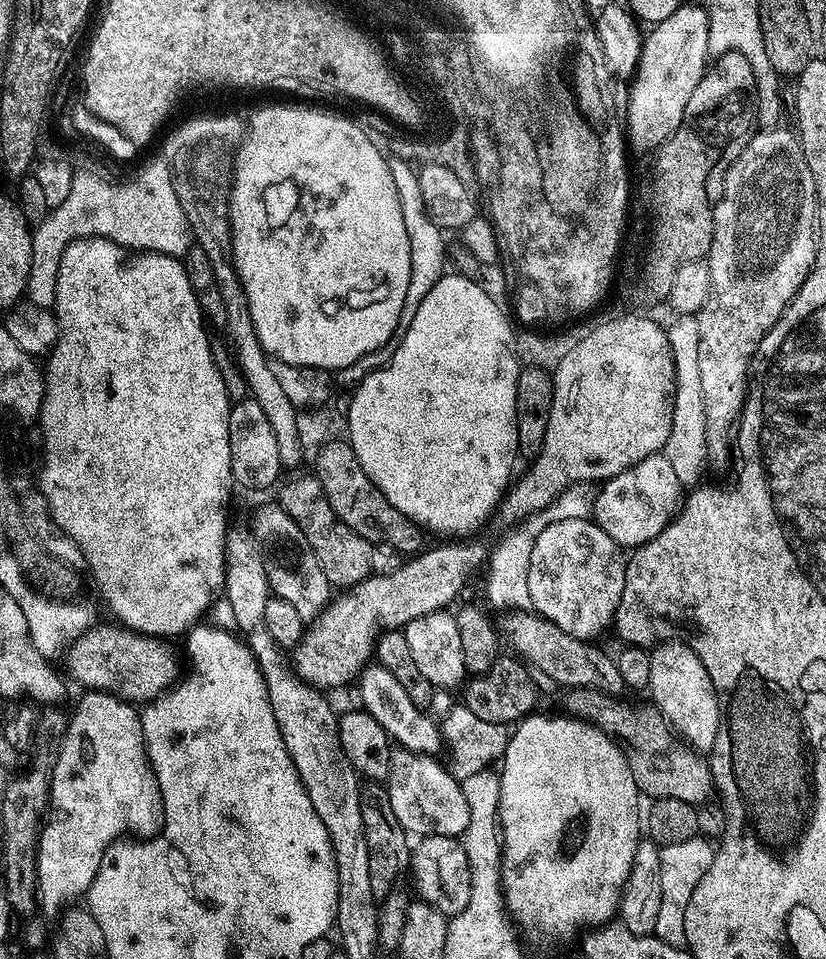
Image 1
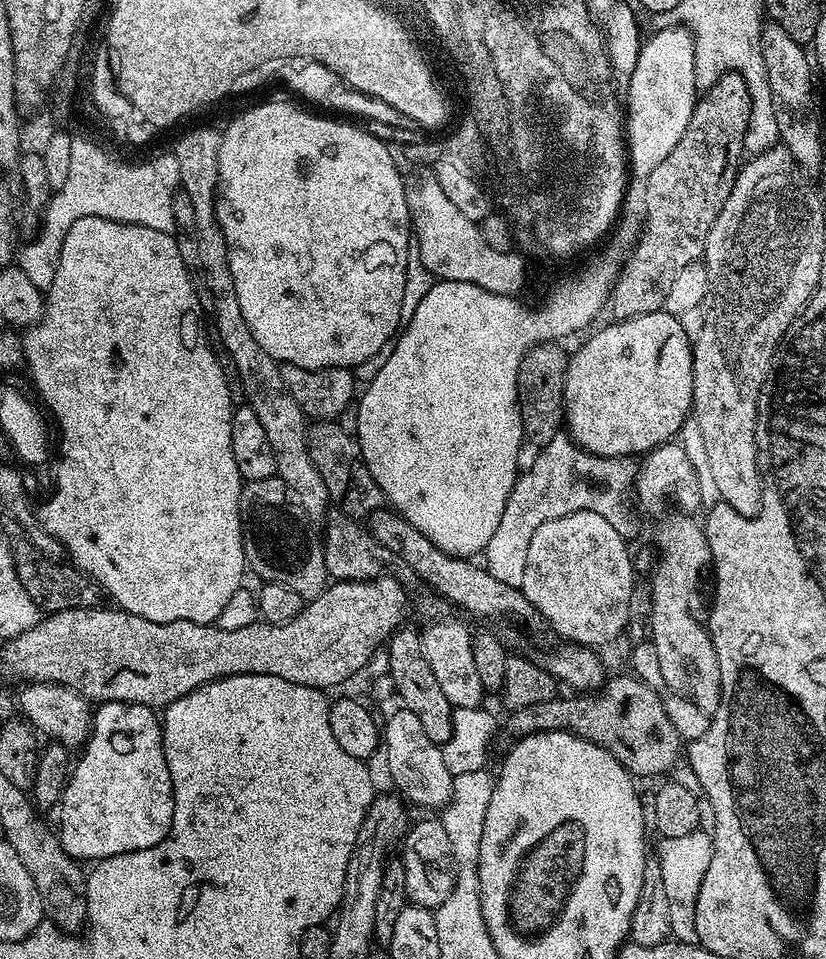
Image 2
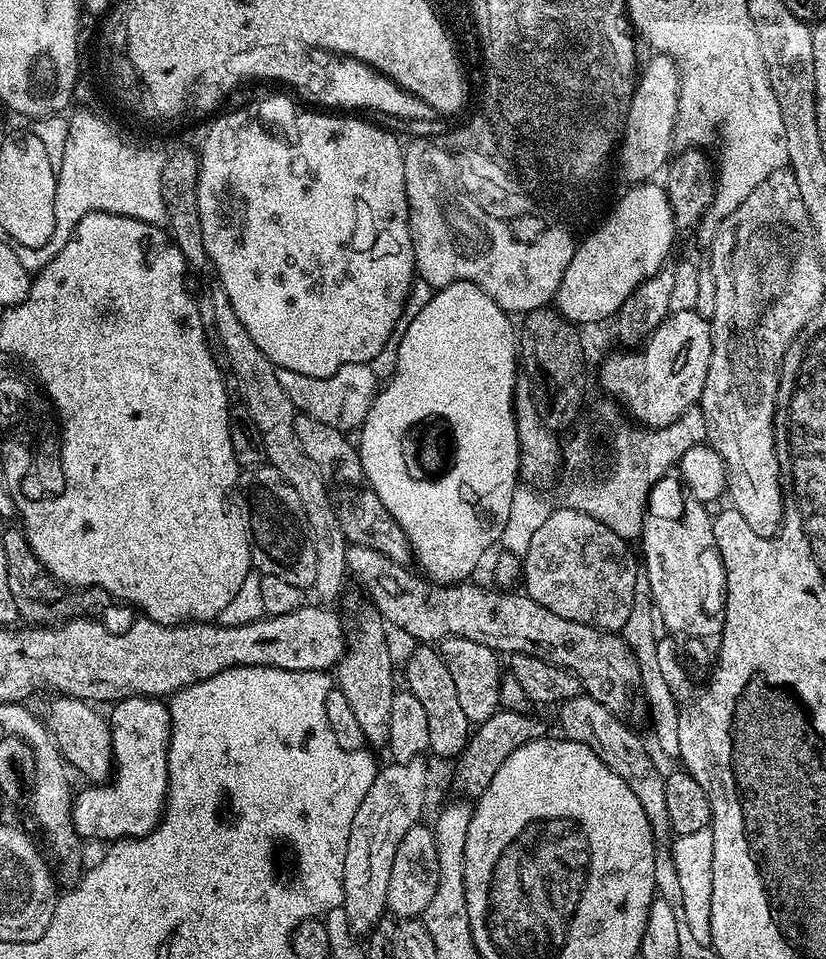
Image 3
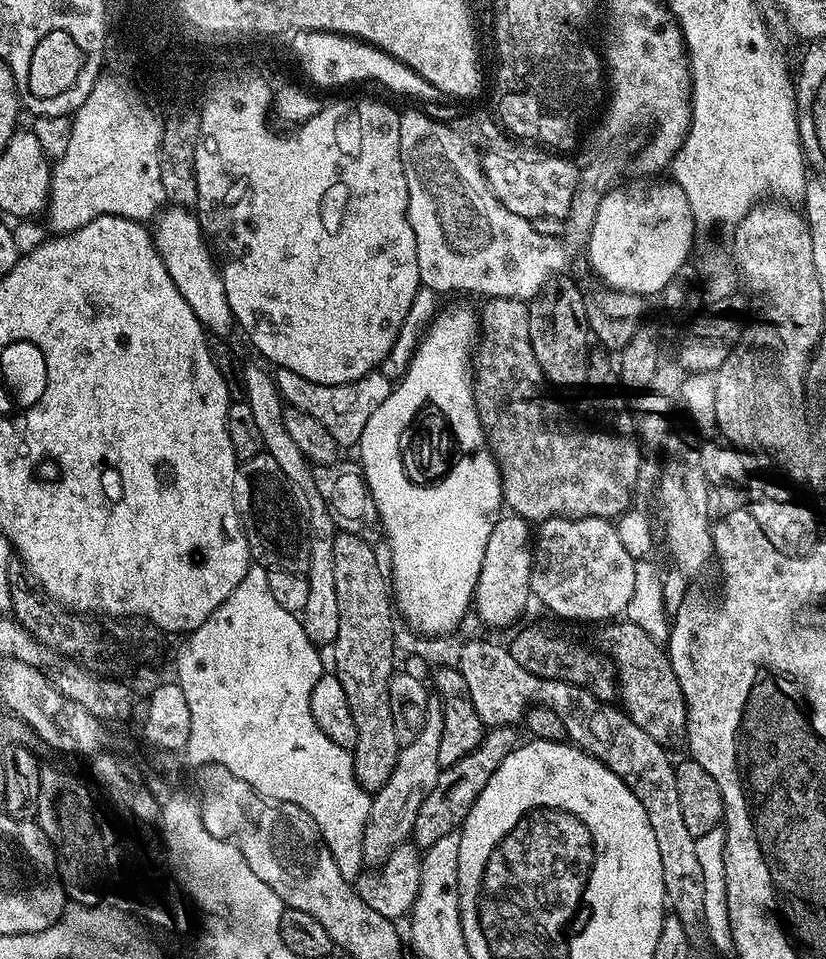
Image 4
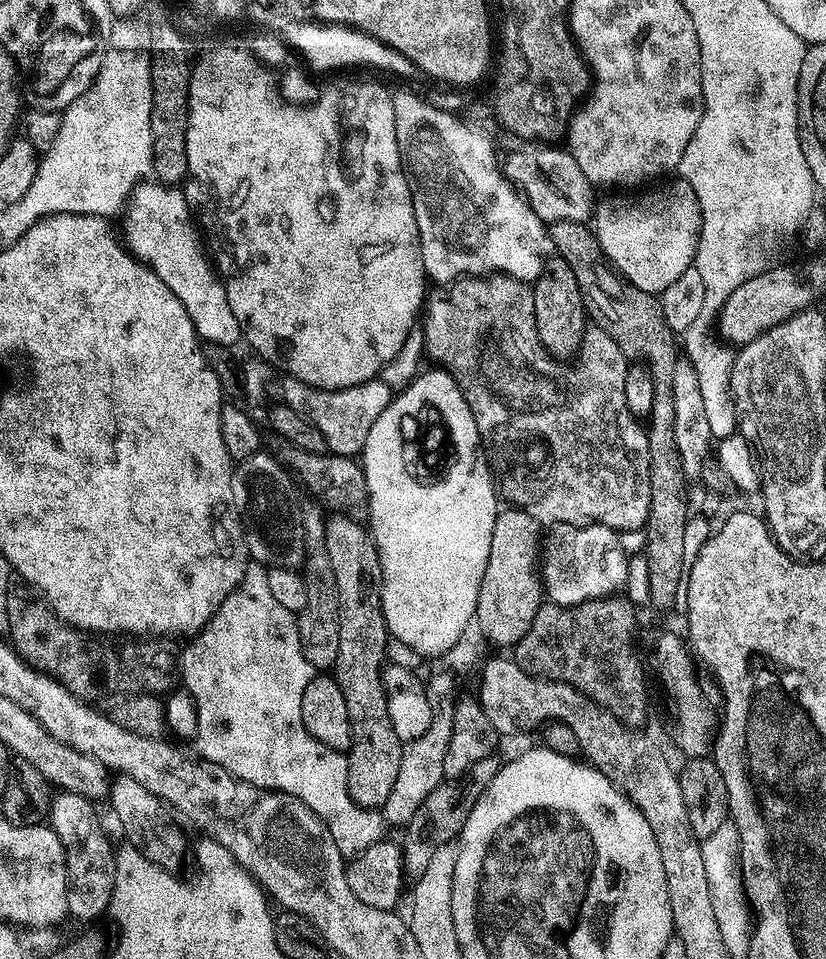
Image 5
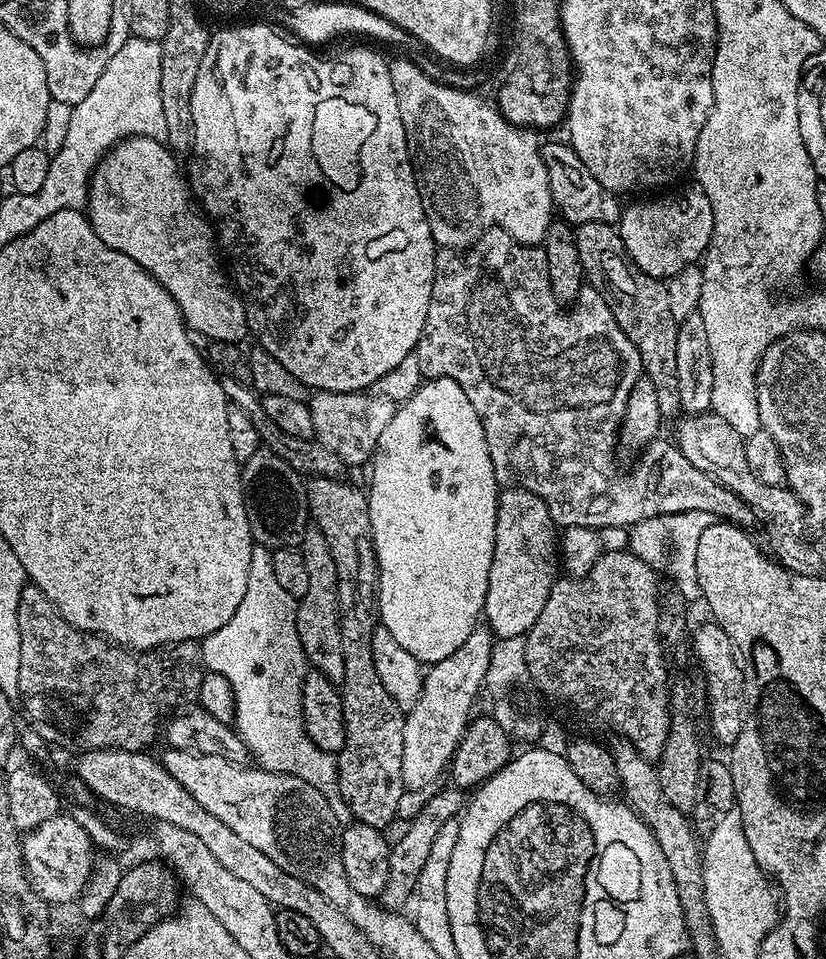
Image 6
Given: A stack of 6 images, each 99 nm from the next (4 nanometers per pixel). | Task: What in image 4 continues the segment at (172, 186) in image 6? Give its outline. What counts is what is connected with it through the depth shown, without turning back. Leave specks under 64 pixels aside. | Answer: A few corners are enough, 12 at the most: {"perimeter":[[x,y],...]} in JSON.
{"perimeter":[[184,206],[155,217],[174,286],[213,337],[234,328],[224,279]]}

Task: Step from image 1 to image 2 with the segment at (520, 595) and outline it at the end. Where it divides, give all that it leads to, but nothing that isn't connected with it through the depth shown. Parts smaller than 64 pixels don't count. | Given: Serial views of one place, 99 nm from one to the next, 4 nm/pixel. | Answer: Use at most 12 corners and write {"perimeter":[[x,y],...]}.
{"perimeter":[[564,430],[517,477],[484,551],[516,588],[543,522],[601,515],[636,532],[635,457]]}

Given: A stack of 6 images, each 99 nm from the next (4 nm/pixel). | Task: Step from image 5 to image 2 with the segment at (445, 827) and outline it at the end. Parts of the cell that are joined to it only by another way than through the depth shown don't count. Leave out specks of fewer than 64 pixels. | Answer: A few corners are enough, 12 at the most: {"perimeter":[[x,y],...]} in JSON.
{"perimeter":[[632,674],[511,713],[512,738],[572,732],[633,777],[682,756],[665,697]]}

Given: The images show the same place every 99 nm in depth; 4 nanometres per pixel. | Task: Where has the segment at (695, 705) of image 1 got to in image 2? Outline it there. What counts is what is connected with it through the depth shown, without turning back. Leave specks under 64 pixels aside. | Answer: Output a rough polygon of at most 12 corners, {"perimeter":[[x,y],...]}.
{"perimeter":[[701,521],[656,532],[652,633],[665,686],[720,705],[712,635],[692,603],[712,563]]}

